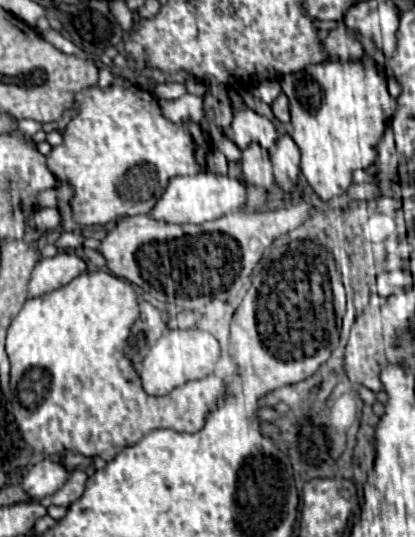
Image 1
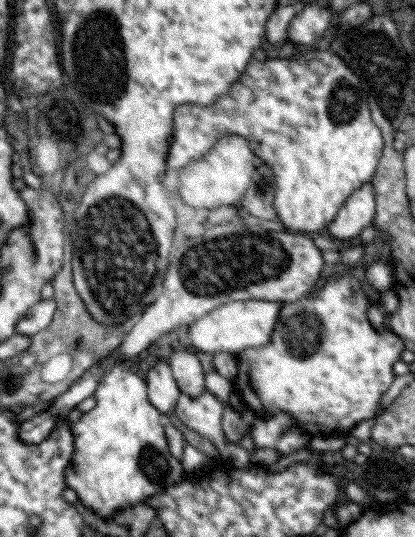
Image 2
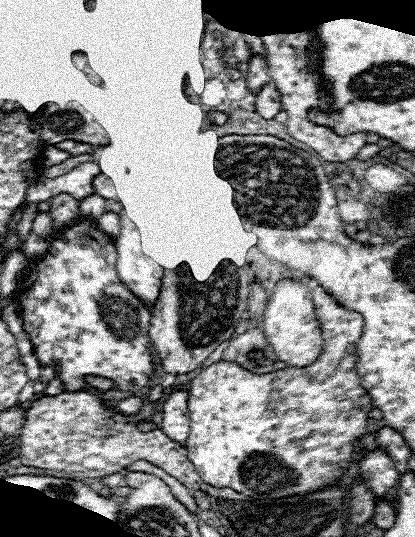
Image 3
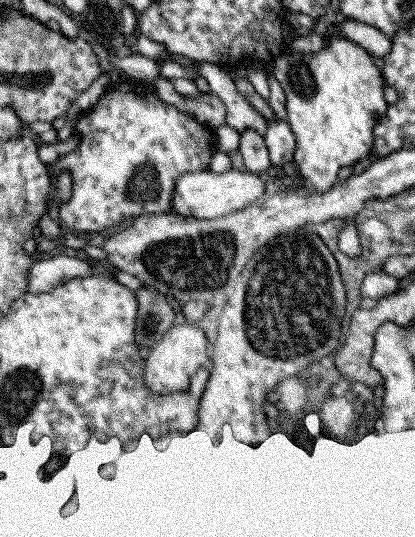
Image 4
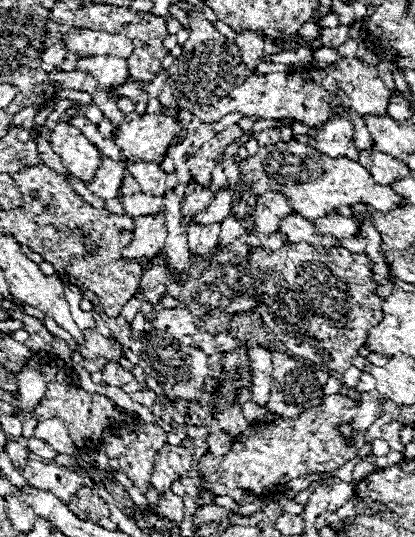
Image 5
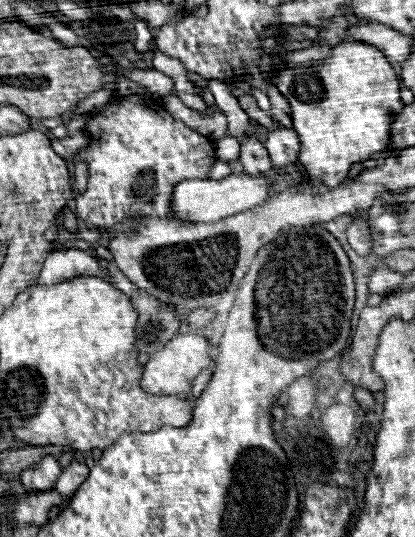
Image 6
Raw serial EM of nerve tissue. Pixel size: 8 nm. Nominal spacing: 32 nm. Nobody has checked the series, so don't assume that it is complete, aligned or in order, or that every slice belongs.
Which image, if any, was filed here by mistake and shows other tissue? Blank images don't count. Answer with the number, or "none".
5

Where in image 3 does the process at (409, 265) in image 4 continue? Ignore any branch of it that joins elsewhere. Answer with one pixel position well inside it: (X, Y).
(258, 75)

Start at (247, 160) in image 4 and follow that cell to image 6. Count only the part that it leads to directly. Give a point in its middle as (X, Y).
(255, 157)

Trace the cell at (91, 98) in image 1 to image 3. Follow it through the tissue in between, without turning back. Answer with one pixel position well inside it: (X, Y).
(82, 318)

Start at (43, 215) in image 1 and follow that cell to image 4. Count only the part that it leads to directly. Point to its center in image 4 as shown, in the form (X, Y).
(47, 227)

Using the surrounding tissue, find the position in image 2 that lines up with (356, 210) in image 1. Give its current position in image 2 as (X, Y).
(82, 372)

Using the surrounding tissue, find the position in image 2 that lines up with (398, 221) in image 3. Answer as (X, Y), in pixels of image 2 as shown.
(77, 118)

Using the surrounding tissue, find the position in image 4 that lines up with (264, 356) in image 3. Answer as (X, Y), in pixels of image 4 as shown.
(151, 336)

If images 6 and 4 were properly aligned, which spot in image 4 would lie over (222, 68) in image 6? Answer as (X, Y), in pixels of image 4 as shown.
(216, 49)

